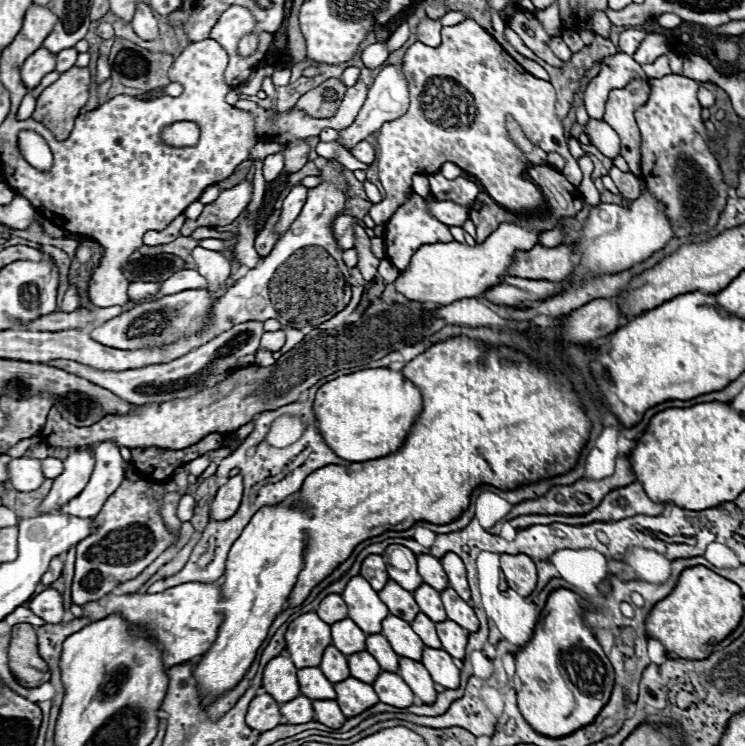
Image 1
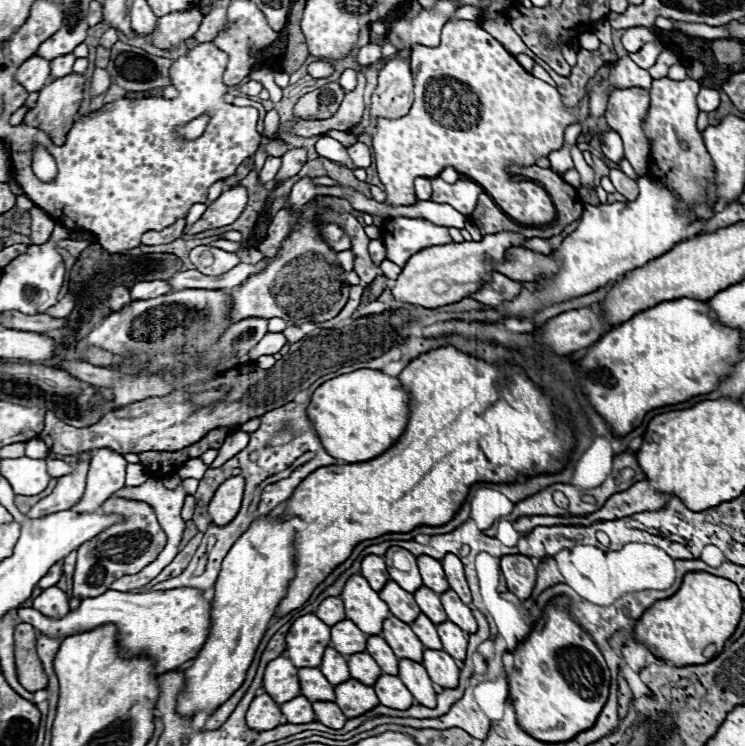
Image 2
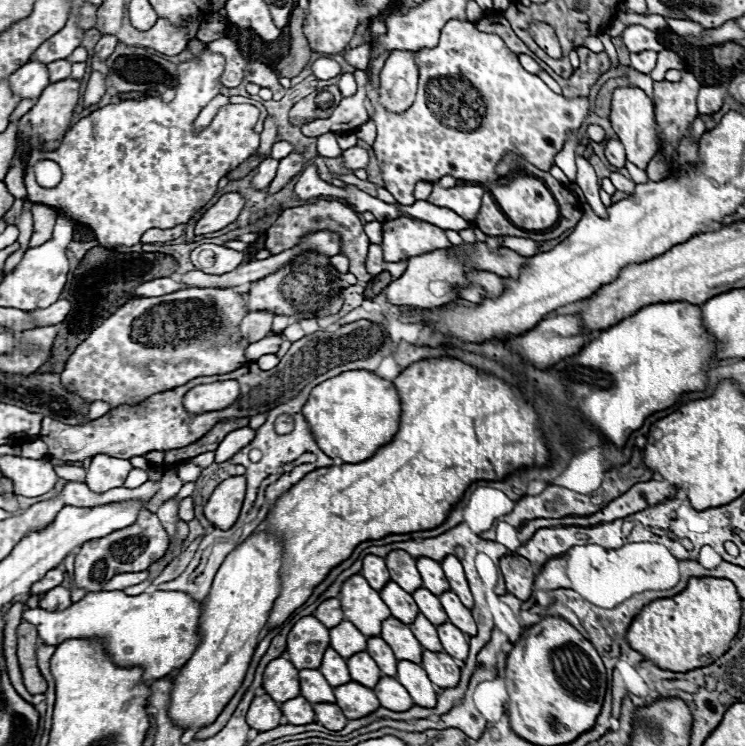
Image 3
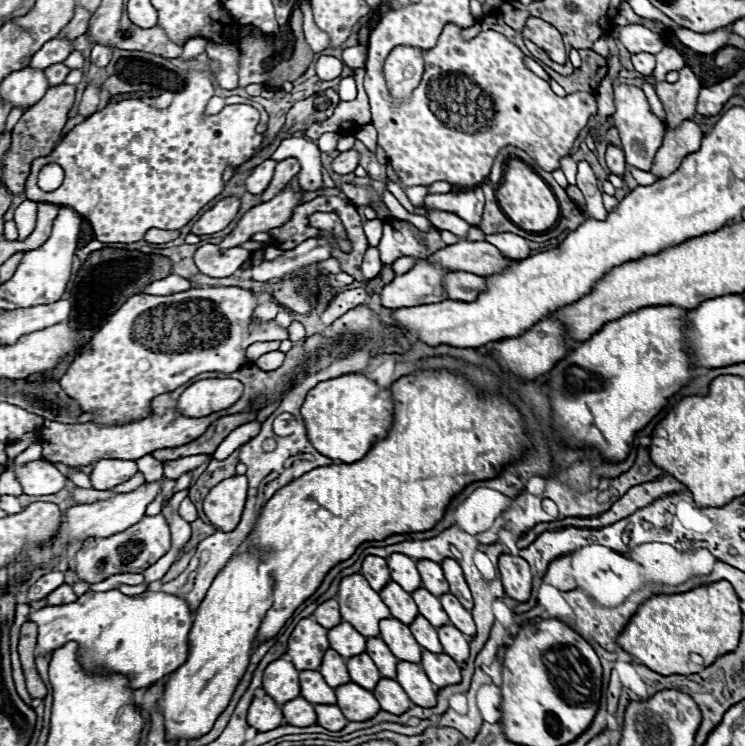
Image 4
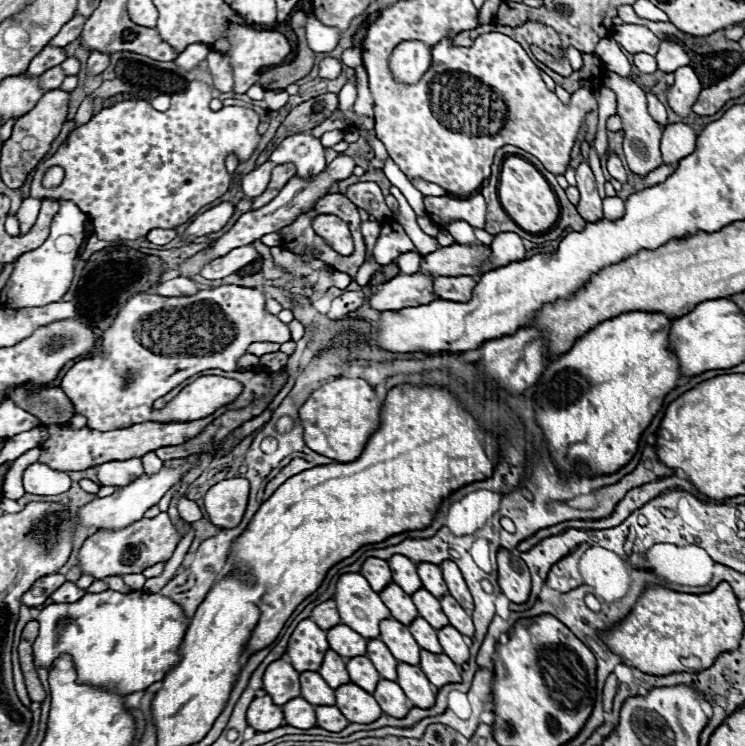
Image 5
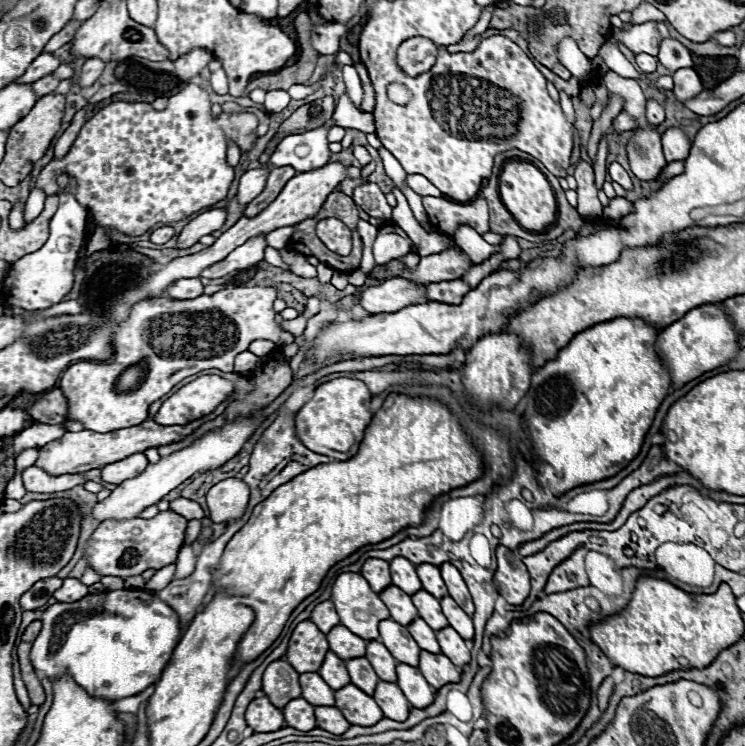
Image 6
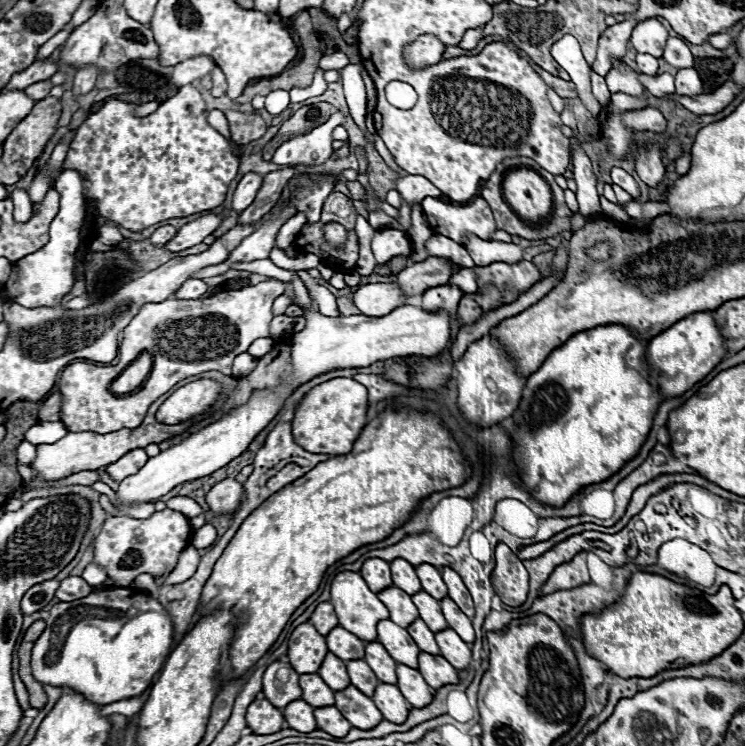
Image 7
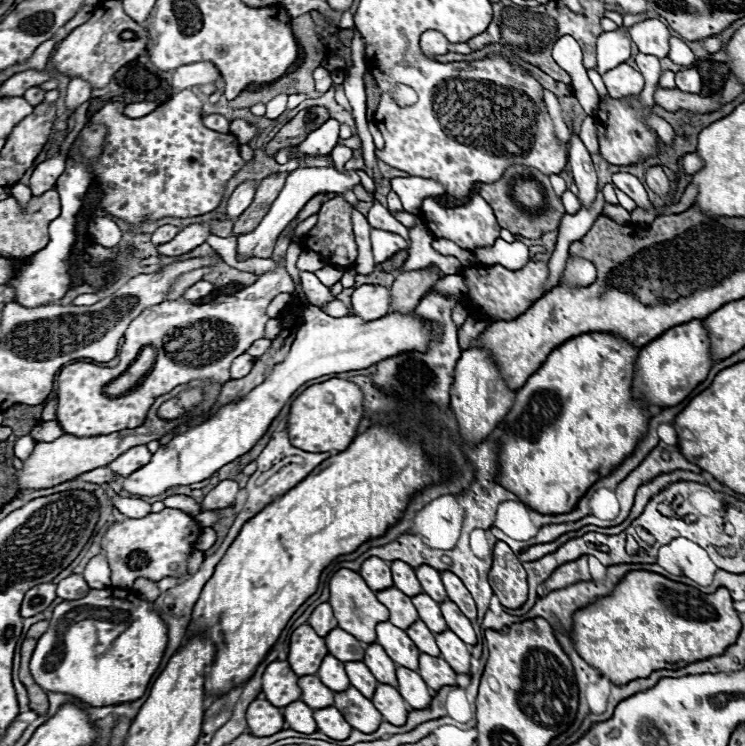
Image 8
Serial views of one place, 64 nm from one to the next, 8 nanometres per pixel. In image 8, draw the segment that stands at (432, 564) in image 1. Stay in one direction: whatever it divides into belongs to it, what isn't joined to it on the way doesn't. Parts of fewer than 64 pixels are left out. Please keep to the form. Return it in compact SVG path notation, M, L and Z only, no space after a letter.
M422 564L422 566L416 568L416 576L418 576L420 584L422 584L424 594L428 594L432 600L436 600L436 602L444 602L444 600L448 600L438 570L434 570L434 568Z

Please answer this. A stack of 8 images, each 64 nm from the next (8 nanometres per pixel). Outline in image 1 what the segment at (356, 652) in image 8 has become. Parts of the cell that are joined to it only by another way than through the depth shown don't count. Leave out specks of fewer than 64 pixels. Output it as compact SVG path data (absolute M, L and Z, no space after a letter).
M350 618L332 624L332 644L346 656L366 650L366 632L362 632Z

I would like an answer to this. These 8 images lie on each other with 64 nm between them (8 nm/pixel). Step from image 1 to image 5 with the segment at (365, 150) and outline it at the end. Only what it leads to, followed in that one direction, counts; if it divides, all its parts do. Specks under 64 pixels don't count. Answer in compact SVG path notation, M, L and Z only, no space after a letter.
M338 156L334 158L318 176L310 176L306 180L302 180L300 176L294 176L288 180L288 184L280 190L280 194L268 202L266 206L258 208L258 210L252 210L252 212L246 212L240 216L240 220L224 234L220 236L208 250L202 250L198 254L194 254L192 258L186 258L182 264L178 264L178 268L168 268L160 280L156 284L160 284L162 280L170 280L170 276L196 276L200 270L202 270L202 264L206 264L206 260L214 260L218 256L226 256L226 252L230 252L230 248L238 248L238 246L246 246L254 240L260 240L264 234L270 234L270 232L278 232L282 230L286 224L292 224L302 212L308 212L310 208L314 208L314 200L318 200L318 196L326 196L330 192L330 186L348 178L354 170L354 160L350 156Z

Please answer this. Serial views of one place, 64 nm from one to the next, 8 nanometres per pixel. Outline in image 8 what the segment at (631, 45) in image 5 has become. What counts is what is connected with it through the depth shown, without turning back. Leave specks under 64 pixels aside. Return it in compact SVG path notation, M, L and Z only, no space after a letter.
M648 18L648 20L642 20L634 26L630 26L630 36L640 52L652 54L658 58L668 56L670 32L668 32L668 26L662 24L660 20Z

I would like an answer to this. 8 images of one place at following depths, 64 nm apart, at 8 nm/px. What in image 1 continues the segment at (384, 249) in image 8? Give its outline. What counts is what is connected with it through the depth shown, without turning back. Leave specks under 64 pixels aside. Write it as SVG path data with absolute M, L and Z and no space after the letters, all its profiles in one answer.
M410 194L408 202L402 204L394 214L392 218L384 224L384 246L386 246L386 256L388 260L400 268L400 270L406 270L408 264L410 264L410 258L412 254L422 246L422 244L436 244L436 242L450 242L454 240L448 226L438 222L436 218L432 218L426 210L426 200L420 198L418 194Z

